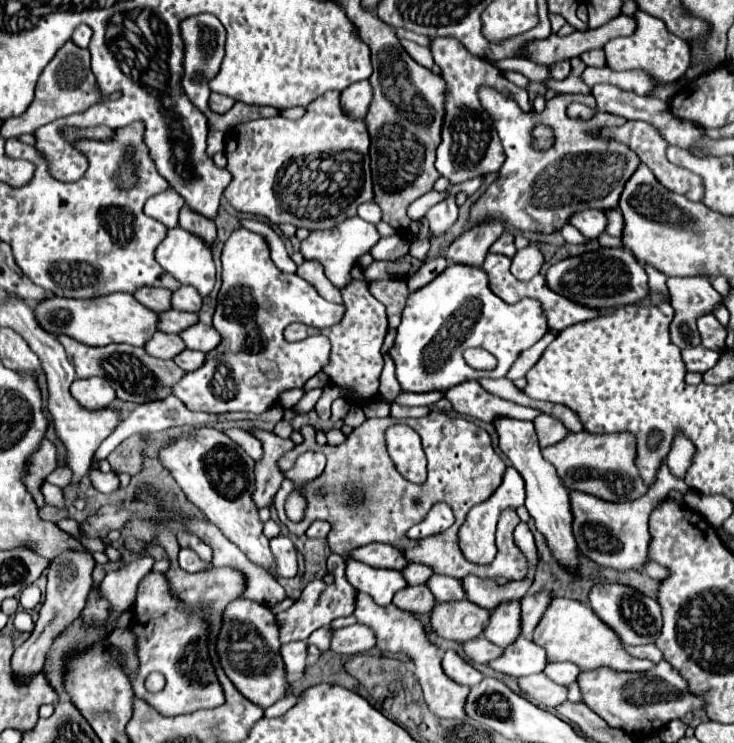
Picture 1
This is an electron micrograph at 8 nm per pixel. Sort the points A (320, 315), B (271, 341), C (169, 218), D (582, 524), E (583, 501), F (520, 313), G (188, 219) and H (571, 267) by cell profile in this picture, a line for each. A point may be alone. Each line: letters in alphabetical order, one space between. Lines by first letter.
A B
C
D E
F
G
H

